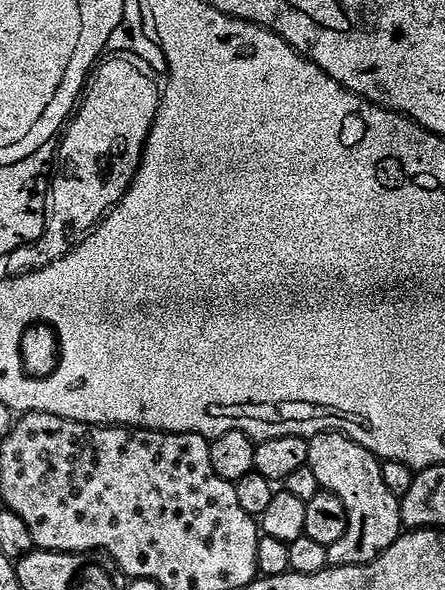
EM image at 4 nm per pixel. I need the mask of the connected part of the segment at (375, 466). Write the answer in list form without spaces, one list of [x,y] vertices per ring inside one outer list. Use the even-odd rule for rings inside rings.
[[[319,432],[307,440],[307,445],[307,467],[313,470],[320,489],[337,494],[337,498],[345,502],[347,511],[345,536],[341,542],[333,542],[333,546],[327,549],[329,565],[344,568],[354,564],[368,564],[378,556],[383,556],[405,529],[400,497],[385,486],[385,478],[381,478],[379,457],[342,432]]]

